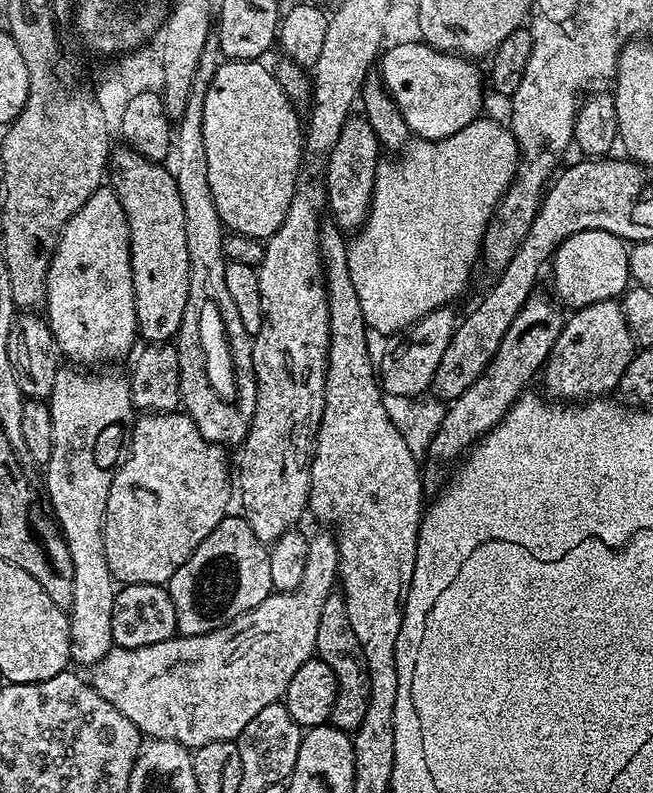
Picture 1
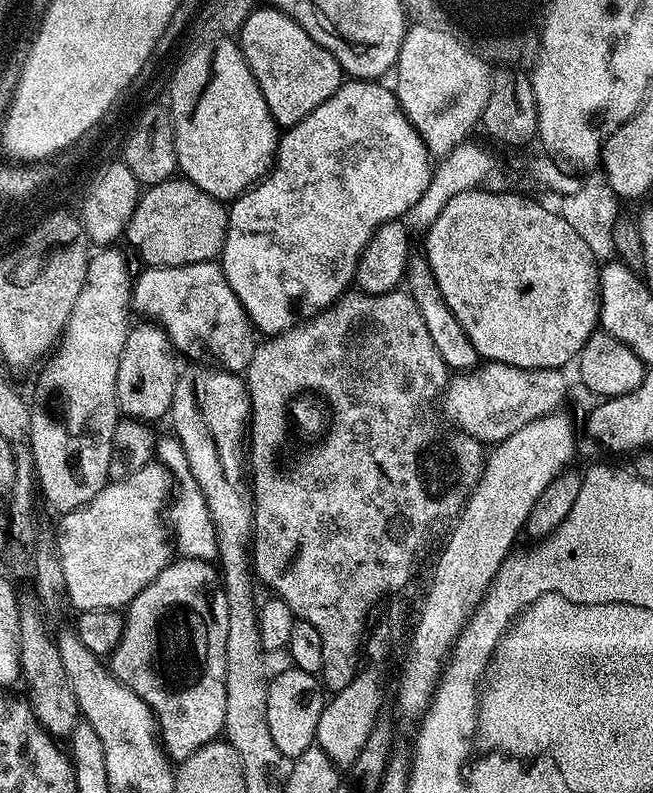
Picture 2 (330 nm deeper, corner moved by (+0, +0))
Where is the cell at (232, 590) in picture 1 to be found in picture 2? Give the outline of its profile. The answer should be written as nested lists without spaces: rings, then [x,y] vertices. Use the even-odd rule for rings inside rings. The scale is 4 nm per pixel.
[[[176,558],[173,559],[162,570],[162,574],[158,574],[158,578],[154,578],[154,582],[150,582],[150,586],[146,586],[146,590],[142,590],[142,594],[138,594],[126,606],[126,615],[124,618],[124,629],[122,630],[122,638],[117,642],[116,648],[112,651],[110,657],[110,667],[112,674],[121,680],[130,690],[134,690],[134,694],[138,694],[138,698],[142,698],[152,708],[152,715],[156,717],[156,726],[158,729],[158,739],[166,753],[169,761],[179,762],[190,758],[190,754],[194,754],[202,746],[211,744],[224,731],[224,723],[226,722],[226,630],[228,629],[228,594],[222,587],[221,575],[212,569],[213,565],[207,560],[191,560]]]

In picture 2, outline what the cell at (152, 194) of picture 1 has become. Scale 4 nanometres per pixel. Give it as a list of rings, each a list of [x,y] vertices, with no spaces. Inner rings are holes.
[[[159,326],[144,327],[148,328],[133,327],[126,338],[126,346],[122,346],[116,379],[116,401],[121,417],[153,422],[164,420],[169,415],[175,384],[180,380],[182,369],[176,365],[178,353],[168,341],[168,335]]]

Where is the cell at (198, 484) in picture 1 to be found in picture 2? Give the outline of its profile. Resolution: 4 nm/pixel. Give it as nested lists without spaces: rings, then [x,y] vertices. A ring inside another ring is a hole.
[[[153,462],[142,466],[138,474],[130,474],[130,478],[105,484],[89,504],[59,517],[60,525],[54,533],[56,553],[60,556],[62,575],[66,578],[66,600],[69,605],[73,604],[73,609],[81,612],[103,608],[123,609],[138,594],[142,594],[142,590],[146,590],[146,586],[150,586],[158,574],[162,574],[174,556],[166,520],[162,515],[173,484],[169,471],[162,464]]]

